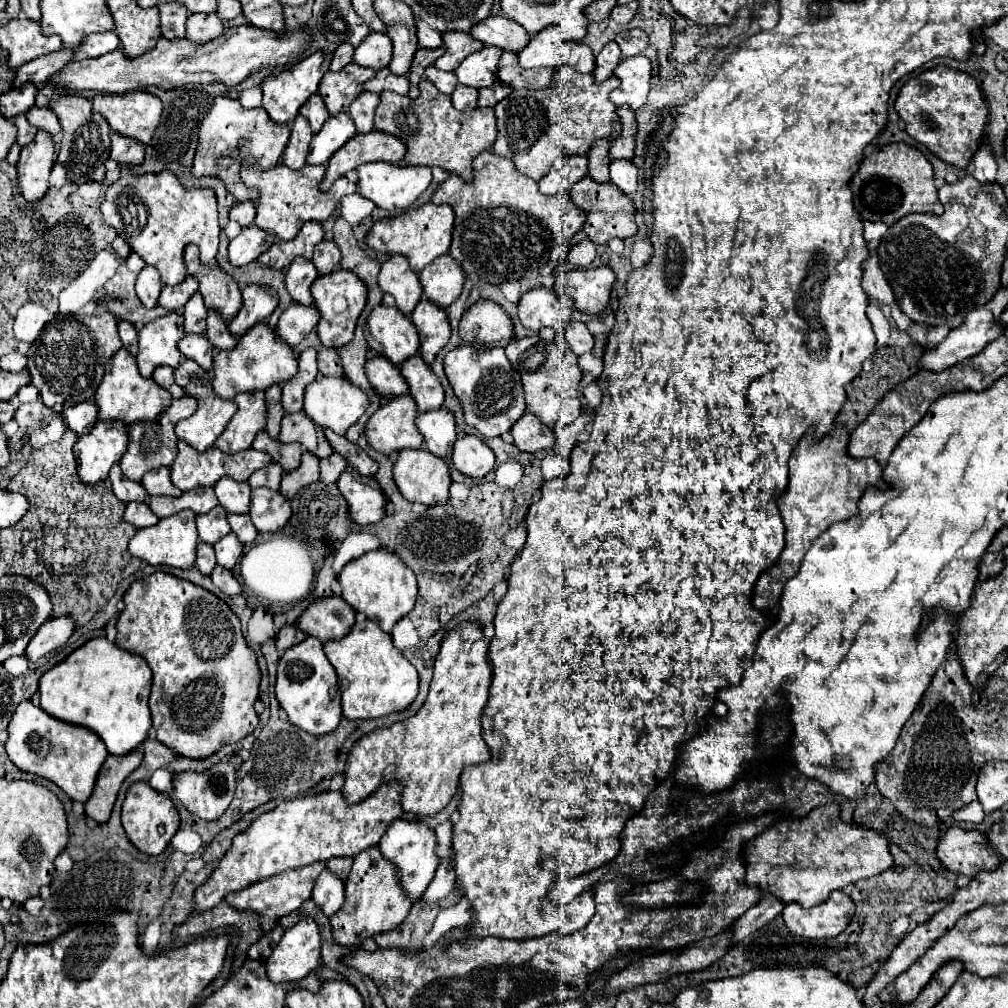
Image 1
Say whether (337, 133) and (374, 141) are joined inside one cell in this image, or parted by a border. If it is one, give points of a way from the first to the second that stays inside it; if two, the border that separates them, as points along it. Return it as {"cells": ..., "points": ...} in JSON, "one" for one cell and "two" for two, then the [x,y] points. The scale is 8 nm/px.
{"cells":"two","points":[[326,166],[328,161],[331,161],[332,155],[338,149],[343,148],[357,134]]}

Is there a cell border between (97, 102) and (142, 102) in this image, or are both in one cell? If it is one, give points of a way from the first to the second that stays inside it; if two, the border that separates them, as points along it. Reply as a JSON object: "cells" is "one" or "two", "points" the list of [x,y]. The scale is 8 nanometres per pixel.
{"cells":"one","points":[[141,103]]}

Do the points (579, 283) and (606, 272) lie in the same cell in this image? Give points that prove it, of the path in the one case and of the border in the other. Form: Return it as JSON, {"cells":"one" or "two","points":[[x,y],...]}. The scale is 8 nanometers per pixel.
{"cells":"one","points":[[589,284]]}

